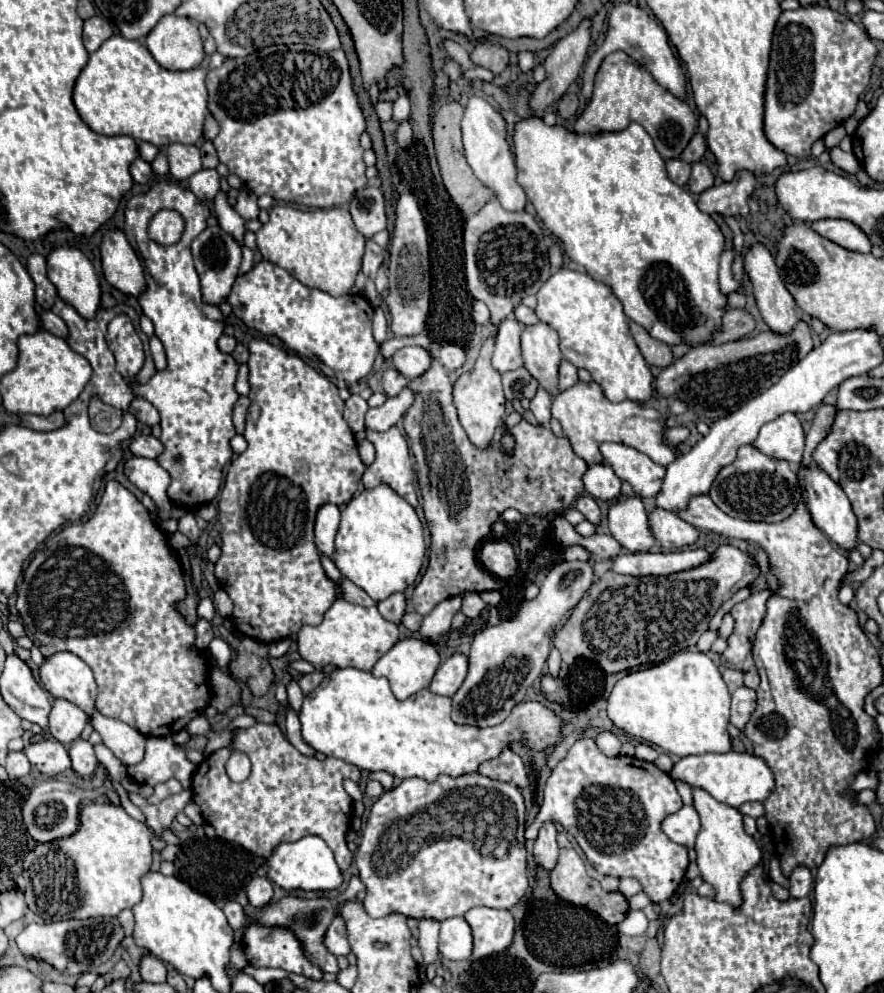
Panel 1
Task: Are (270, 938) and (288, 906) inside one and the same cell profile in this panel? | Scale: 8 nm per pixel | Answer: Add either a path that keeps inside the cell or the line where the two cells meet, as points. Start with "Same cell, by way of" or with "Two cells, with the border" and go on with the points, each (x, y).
Two cells, with the border (249, 923), (290, 929), (295, 934), (295, 937), (302, 942), (303, 951), (305, 951), (307, 957), (310, 957), (310, 960), (318, 966)

